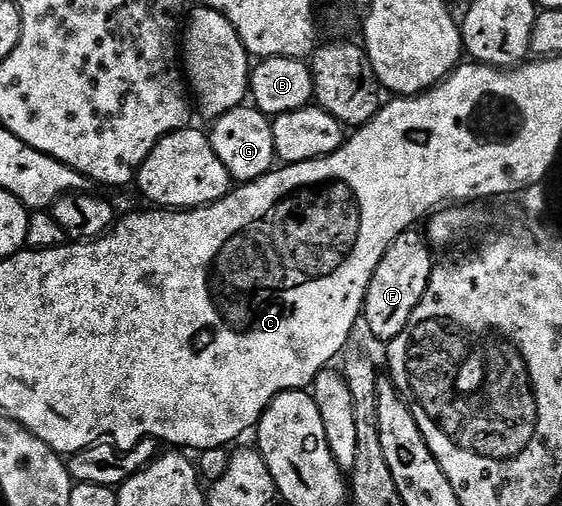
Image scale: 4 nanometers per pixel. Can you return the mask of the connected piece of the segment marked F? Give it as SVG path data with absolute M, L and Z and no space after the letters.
M408 230L397 234L397 238L393 238L389 250L385 250L367 287L367 297L363 303L362 314L365 324L367 320L368 330L377 339L383 340L382 342L390 342L399 337L401 330L405 330L413 310L417 310L417 306L429 286L433 267L431 255L433 255L432 249L429 247L424 233L419 230Z

